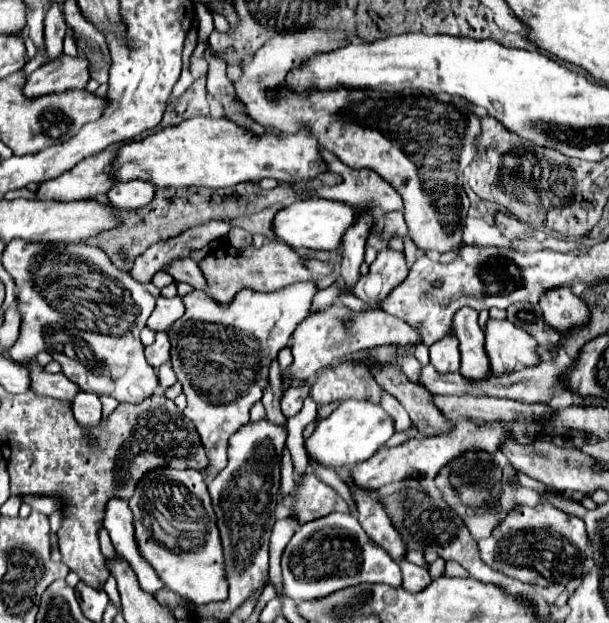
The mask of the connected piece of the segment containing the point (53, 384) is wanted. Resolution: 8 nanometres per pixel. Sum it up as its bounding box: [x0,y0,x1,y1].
[23,359,81,401]

